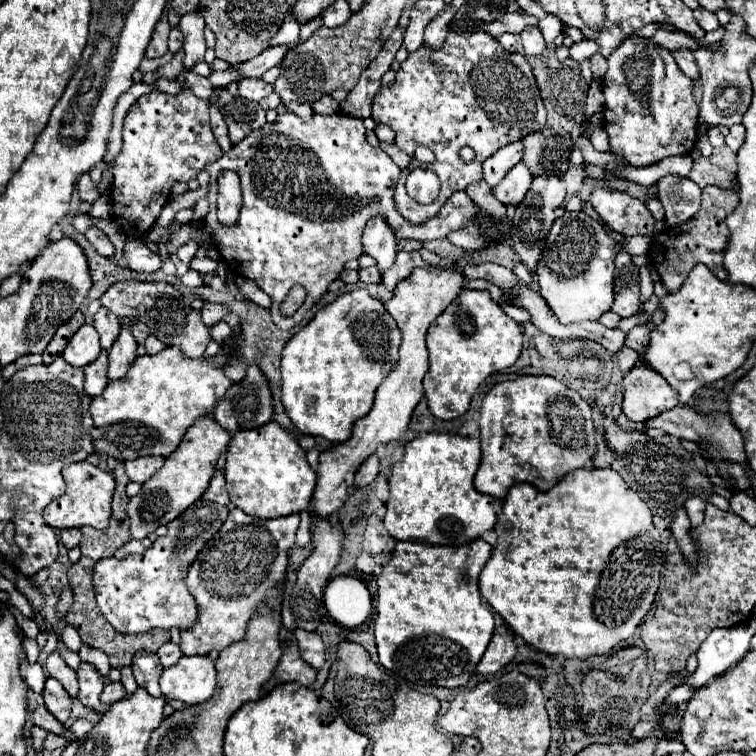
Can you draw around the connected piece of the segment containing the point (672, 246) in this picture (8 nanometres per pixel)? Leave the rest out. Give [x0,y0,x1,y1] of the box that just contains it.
[650,187,738,293]

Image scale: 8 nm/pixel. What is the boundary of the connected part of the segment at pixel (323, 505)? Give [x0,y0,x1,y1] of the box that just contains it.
[310,267,462,519]

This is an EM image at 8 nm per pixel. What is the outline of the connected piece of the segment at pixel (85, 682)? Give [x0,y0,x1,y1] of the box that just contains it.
[78,663,106,715]

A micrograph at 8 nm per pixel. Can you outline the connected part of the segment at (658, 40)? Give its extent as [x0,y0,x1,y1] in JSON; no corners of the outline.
[650,27,698,51]

